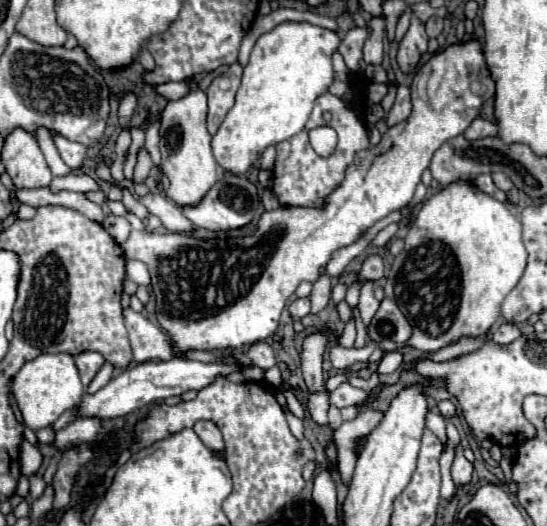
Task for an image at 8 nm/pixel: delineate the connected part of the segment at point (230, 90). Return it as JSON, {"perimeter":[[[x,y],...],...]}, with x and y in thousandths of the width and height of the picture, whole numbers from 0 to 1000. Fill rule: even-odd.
{"perimeter":[[[422,122],[419,133],[404,144],[397,144],[386,163],[378,167],[378,186],[382,186],[382,217],[378,217],[378,243],[382,255],[393,259],[397,243],[404,240],[411,217],[426,205],[430,198],[430,179],[441,156],[444,125],[441,122]]]}

